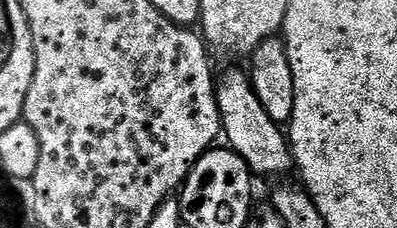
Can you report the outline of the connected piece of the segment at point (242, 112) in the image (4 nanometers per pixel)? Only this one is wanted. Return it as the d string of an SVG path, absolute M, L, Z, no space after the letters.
M242 69L228 70L219 75L216 82L216 103L220 113L220 129L223 137L228 137L227 145L242 160L246 160L253 175L284 174L293 169L290 143L282 129L281 123L275 122L266 114L265 108L255 95L249 75Z

